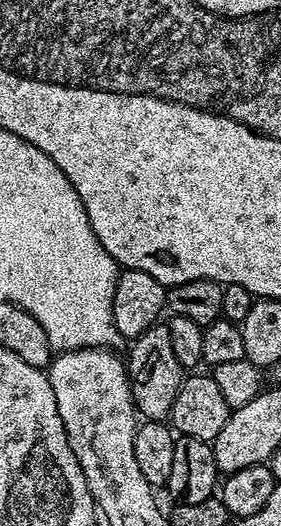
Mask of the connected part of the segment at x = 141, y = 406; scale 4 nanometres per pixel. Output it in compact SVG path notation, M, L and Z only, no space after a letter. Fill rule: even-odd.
M156 324L146 330L140 338L130 343L131 351L125 354L127 376L131 380L131 395L135 409L148 422L162 422L170 419L173 400L181 388L185 371L173 353L166 324Z

